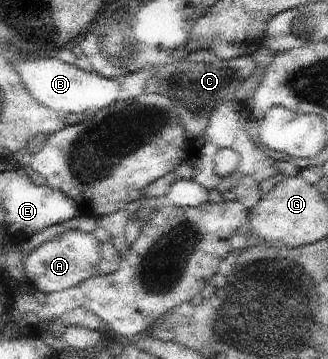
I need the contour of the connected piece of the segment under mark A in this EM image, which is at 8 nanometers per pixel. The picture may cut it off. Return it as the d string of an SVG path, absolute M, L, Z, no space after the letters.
M66 229L51 241L46 241L26 254L25 273L32 290L55 293L93 277L101 259L101 242L93 232Z

